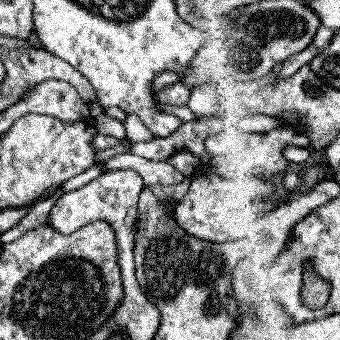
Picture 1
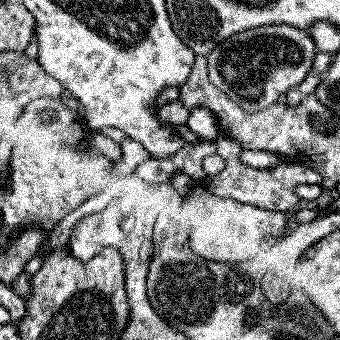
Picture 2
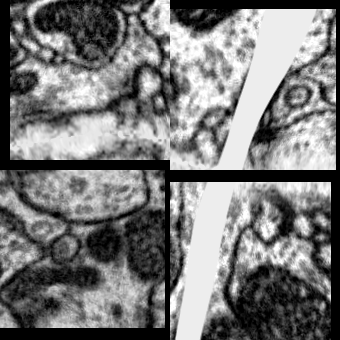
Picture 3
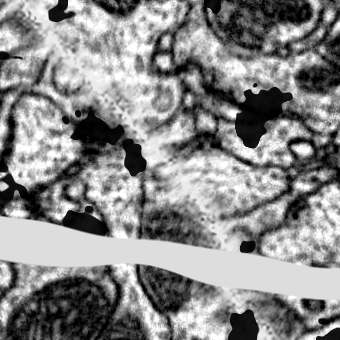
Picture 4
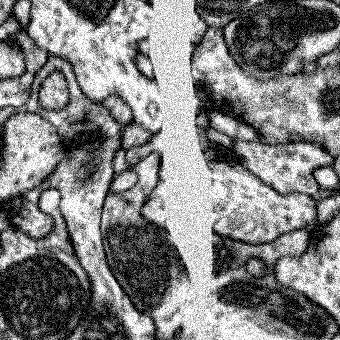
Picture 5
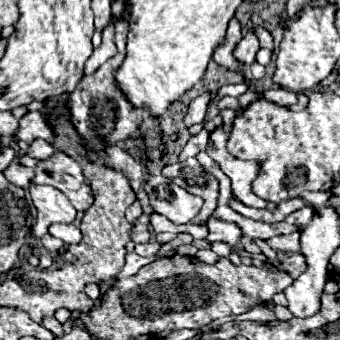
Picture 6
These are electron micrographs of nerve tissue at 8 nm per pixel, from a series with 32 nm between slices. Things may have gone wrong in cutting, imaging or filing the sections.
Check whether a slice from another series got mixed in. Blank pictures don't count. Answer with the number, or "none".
6

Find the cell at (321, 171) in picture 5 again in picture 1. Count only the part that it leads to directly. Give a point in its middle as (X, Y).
(294, 155)

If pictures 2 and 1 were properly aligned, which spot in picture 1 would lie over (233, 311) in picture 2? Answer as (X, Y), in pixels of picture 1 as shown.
(200, 293)

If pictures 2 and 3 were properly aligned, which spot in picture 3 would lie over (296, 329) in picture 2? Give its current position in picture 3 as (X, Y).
(40, 289)

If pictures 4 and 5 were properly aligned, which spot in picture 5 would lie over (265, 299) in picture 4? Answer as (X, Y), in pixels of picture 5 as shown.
(296, 295)

